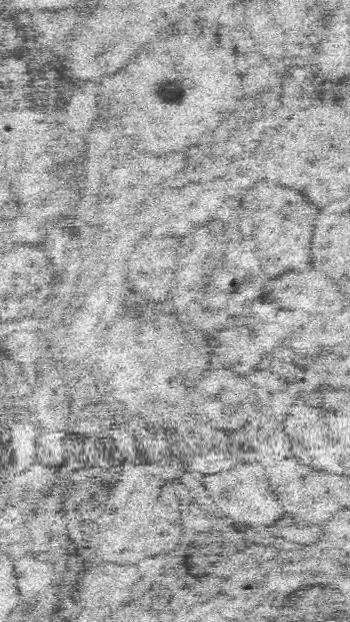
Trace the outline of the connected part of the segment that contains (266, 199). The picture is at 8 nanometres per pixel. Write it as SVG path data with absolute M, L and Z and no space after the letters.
M259 181L259 185L251 189L251 193L247 190L246 199L249 209L243 221L245 225L243 237L247 241L245 247L257 255L265 273L269 277L279 277L279 275L313 269L311 243L313 243L313 227L319 217L319 209L301 191L287 189L269 181Z

